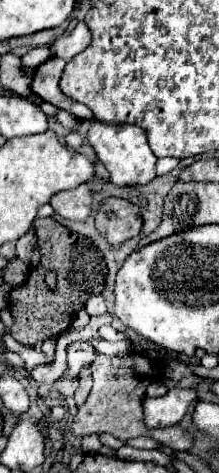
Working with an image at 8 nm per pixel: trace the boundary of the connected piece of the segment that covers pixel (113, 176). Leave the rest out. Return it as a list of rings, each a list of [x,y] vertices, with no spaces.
[[[96,117],[90,121],[90,131],[88,131],[88,143],[94,147],[98,159],[104,163],[104,167],[110,173],[110,181],[118,187],[122,185],[144,185],[156,177],[156,155],[148,147],[146,133],[132,123],[122,123],[122,125],[110,125],[104,121],[98,121]]]

